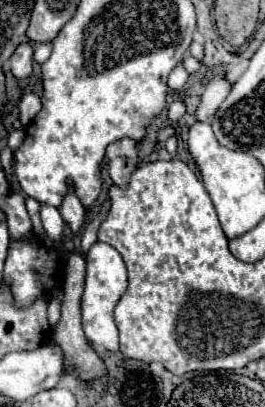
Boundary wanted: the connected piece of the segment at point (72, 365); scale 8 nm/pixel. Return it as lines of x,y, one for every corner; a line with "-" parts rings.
106,207
100,211
98,217
92,219
92,223
84,229
82,233
82,251
80,253
70,253
68,257
68,265
66,265
66,283
64,283
64,301
62,301
62,313
60,313
60,321
58,325
52,329
52,343
58,345
64,353
64,373
74,373
80,381
94,381
100,379
108,373
102,357
94,351
94,347
90,345
90,341
86,339
84,331
82,331
82,317
80,317
80,295
82,295
82,287
84,287
84,255
88,253
88,247
96,243
96,229
100,225
100,221
104,219

